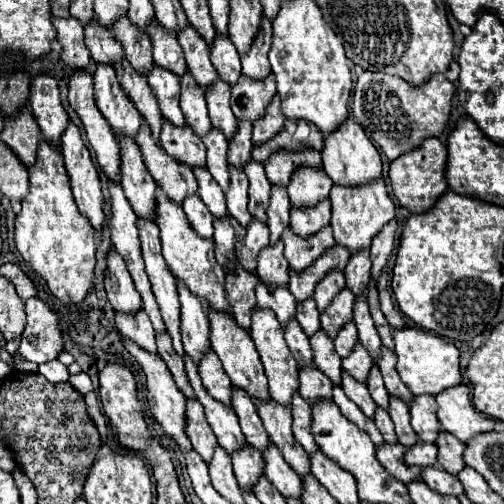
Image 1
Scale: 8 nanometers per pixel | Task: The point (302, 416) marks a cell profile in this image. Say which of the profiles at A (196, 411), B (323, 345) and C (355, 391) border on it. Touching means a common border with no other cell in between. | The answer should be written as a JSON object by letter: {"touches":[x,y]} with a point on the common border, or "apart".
{"A":"apart","B":"apart","C":"apart"}

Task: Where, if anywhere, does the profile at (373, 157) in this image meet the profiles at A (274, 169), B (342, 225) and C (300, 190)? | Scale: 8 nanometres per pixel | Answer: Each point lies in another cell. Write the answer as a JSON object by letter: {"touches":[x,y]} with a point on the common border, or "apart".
{"A":{"touches":[321,159]},"B":{"touches":[356,185]},"C":{"touches":[328,175]}}

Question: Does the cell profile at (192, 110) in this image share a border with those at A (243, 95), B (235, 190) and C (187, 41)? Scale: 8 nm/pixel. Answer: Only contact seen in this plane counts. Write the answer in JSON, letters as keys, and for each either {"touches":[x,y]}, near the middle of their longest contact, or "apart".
{"A":"apart","B":"apart","C":{"touches":[195,80]}}

